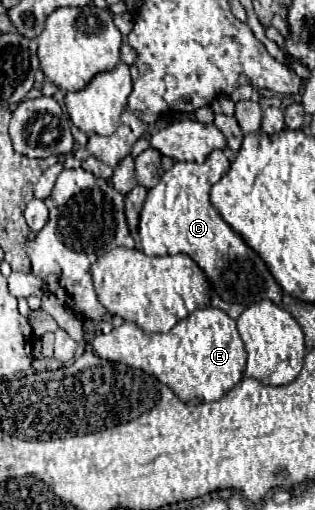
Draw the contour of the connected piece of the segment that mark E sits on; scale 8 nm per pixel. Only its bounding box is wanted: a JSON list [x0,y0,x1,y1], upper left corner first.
[93,306,247,404]

